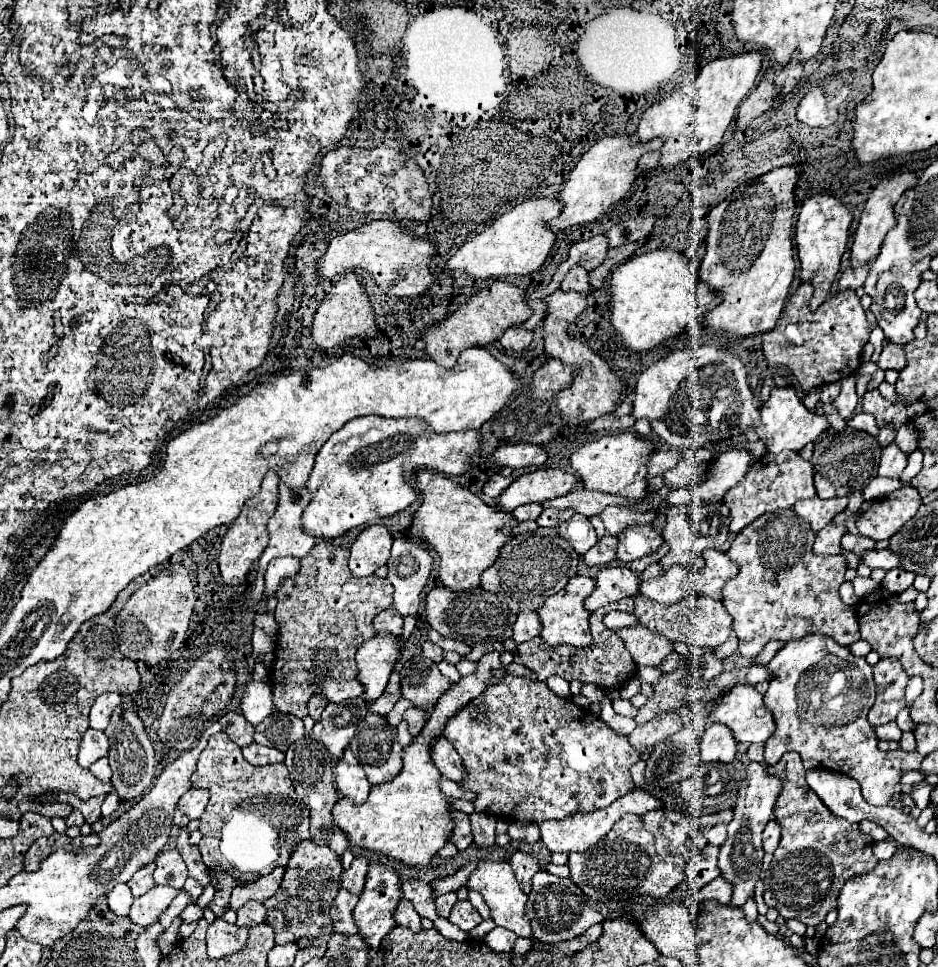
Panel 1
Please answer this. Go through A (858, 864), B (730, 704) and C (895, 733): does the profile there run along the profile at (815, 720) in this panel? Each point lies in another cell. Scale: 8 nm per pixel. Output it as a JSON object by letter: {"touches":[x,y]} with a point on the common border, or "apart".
{"A":{"touches":[789,751]},"B":{"touches":[773,716]},"C":{"touches":[876,733]}}

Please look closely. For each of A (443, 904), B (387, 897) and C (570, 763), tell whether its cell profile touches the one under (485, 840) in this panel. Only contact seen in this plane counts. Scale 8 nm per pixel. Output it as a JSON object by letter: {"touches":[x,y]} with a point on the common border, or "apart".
{"A":"apart","B":"apart","C":{"touches":[487,814]}}

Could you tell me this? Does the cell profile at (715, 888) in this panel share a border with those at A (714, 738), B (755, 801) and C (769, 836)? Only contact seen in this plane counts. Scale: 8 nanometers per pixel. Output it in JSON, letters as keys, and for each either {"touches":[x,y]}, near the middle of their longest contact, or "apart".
{"A":"apart","B":{"touches":[731,887]},"C":"apart"}

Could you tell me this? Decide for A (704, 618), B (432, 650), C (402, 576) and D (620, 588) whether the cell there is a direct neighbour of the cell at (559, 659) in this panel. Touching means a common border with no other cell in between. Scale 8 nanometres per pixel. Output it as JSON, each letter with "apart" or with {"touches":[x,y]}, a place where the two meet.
{"A":{"touches":[633,604]},"B":"apart","C":"apart","D":{"touches":[612,603]}}

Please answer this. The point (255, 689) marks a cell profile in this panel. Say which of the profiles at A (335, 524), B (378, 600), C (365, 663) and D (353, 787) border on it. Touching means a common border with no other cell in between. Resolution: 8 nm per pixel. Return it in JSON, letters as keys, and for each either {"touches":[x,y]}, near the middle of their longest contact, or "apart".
{"A":"apart","B":{"touches":[272,697]},"C":"apart","D":"apart"}

